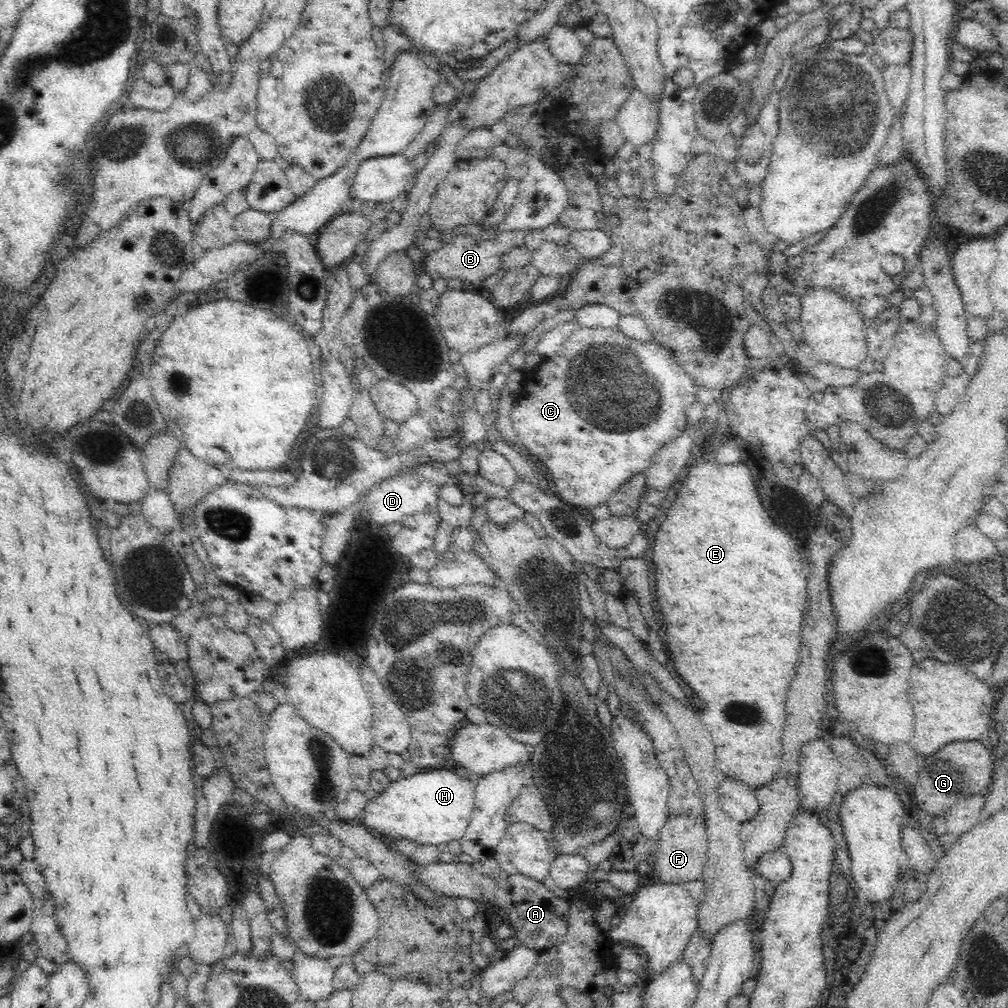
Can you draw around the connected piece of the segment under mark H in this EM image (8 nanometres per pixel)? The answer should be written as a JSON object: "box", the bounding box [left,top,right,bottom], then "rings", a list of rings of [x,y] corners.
{"box":[362,767,475,849],"rings":[[[443,767],[421,770],[404,778],[400,776],[382,792],[370,794],[362,812],[362,824],[372,832],[435,849],[439,844],[459,840],[466,832],[471,821],[475,789],[474,777],[462,777],[455,770]]]}

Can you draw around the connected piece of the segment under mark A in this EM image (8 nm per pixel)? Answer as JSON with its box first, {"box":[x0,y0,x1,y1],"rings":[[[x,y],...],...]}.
{"box":[408,858,570,952],"rings":[[[432,858],[420,865],[410,862],[408,868],[412,876],[438,895],[469,898],[503,908],[508,914],[510,926],[514,929],[515,938],[527,948],[541,952],[557,948],[565,940],[569,929],[570,906],[566,900],[547,889],[543,882],[522,874],[510,874],[507,877],[482,875],[476,872],[471,864],[456,860],[439,863]]]}

